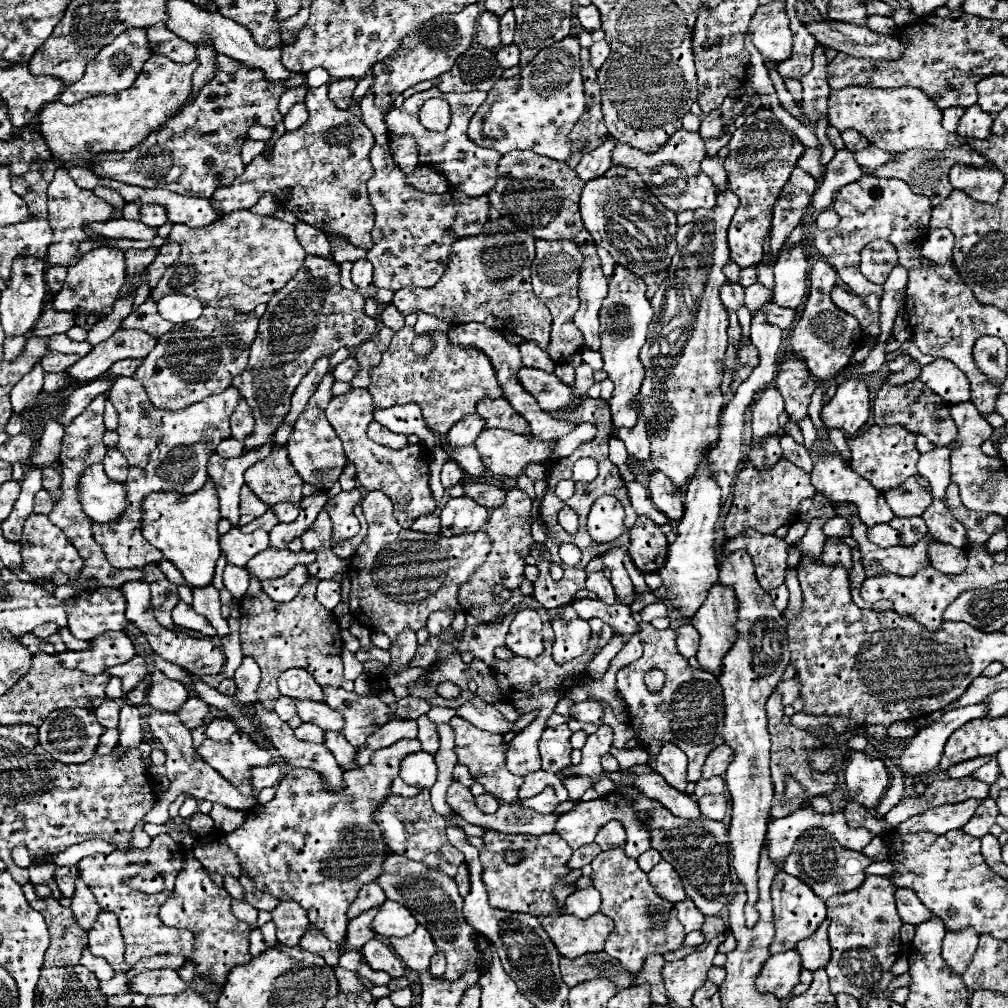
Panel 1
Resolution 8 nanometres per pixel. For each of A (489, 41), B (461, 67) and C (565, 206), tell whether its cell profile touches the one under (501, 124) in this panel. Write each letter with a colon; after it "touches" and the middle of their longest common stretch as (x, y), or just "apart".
A: apart
B: touches (494, 84)
C: touches (536, 153)

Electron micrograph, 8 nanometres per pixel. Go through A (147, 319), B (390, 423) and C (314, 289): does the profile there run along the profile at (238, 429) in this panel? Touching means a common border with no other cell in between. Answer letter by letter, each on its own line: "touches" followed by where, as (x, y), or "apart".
A: apart
B: apart
C: touches (253, 416)

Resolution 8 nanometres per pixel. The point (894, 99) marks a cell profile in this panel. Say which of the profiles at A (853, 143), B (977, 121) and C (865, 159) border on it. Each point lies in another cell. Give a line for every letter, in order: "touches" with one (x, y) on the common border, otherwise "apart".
A: touches (859, 132)
B: touches (960, 135)
C: touches (884, 148)

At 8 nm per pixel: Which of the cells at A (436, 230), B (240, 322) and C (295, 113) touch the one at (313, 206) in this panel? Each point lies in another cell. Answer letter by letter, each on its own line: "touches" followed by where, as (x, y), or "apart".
A: touches (368, 180)
B: apart
C: touches (305, 121)

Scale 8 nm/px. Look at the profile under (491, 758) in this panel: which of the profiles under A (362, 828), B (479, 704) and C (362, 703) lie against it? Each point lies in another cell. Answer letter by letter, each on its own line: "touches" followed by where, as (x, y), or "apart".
A: apart
B: touches (478, 726)
C: apart

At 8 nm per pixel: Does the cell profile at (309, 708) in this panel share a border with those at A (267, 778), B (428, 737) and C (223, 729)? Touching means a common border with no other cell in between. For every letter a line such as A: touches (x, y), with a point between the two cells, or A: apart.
A: apart
B: apart
C: apart

